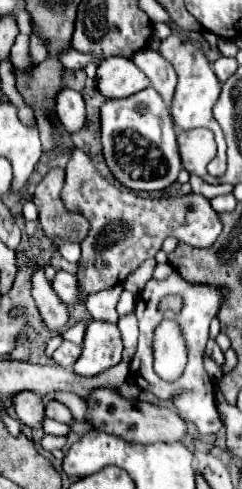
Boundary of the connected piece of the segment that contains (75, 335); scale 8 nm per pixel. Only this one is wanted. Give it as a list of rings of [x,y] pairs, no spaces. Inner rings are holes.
[[[76,322],[74,326],[70,326],[70,328],[66,328],[66,330],[62,332],[62,338],[64,338],[64,340],[70,340],[70,342],[76,342],[76,344],[82,344],[84,330],[86,330],[86,324],[84,324],[84,322]]]

